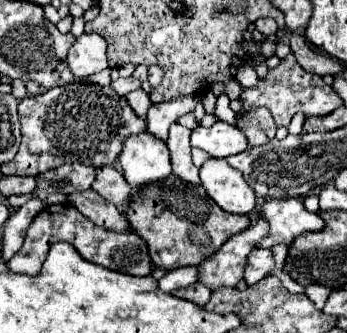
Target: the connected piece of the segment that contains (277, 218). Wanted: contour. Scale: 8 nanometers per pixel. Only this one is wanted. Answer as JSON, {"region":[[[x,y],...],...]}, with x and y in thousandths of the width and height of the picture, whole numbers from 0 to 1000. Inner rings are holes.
{"region":[[[778,598],[755,616],[749,652],[772,664],[772,706],[744,730],[749,742],[784,742],[801,730],[836,736],[847,712],[934,682],[916,640],[882,634],[865,598]]]}

